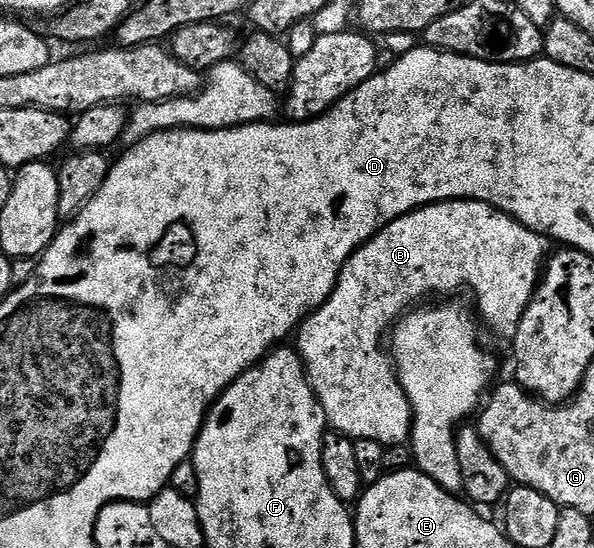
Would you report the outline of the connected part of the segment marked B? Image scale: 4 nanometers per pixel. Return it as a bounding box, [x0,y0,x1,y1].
[294,199,550,447]

